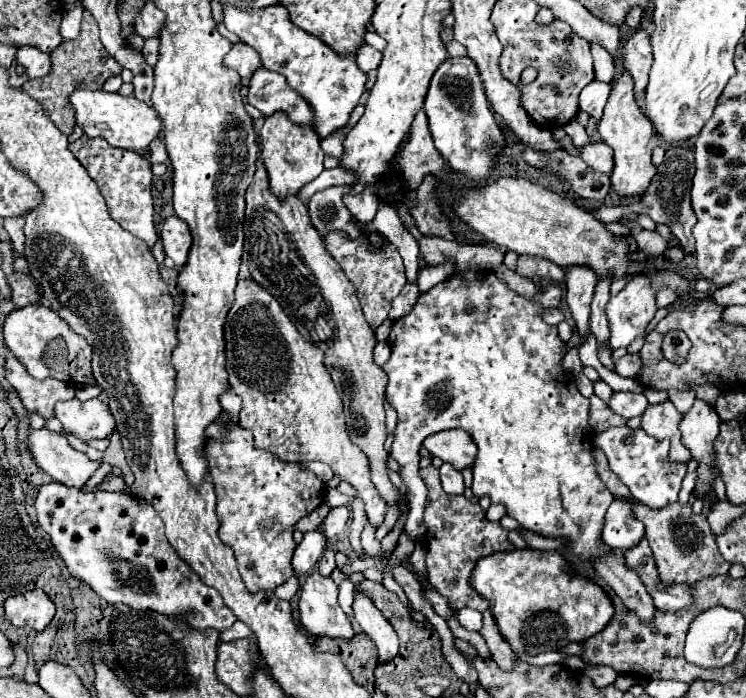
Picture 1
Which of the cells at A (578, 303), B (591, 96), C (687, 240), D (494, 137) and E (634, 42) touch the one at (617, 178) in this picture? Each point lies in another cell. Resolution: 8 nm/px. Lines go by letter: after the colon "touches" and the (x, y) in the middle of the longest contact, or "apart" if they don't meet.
A: apart
B: touches (606, 102)
C: touches (648, 184)
D: apart
E: touches (633, 80)

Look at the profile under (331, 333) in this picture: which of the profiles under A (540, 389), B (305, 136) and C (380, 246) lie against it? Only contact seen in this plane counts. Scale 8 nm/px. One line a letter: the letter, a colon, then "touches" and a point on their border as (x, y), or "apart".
A: touches (386, 383)
B: touches (268, 183)
C: touches (350, 282)

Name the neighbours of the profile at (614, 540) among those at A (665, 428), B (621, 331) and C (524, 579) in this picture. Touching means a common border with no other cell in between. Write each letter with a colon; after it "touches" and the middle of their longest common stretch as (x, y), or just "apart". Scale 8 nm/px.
A: apart
B: apart
C: apart

